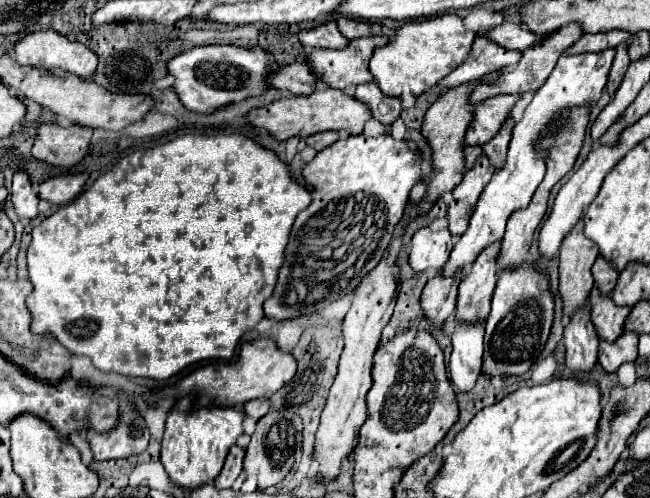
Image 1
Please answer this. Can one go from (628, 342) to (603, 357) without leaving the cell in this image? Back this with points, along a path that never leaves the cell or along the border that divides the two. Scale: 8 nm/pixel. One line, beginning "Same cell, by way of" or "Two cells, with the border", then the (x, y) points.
Same cell, by way of (618, 358), (609, 366), (605, 361)

